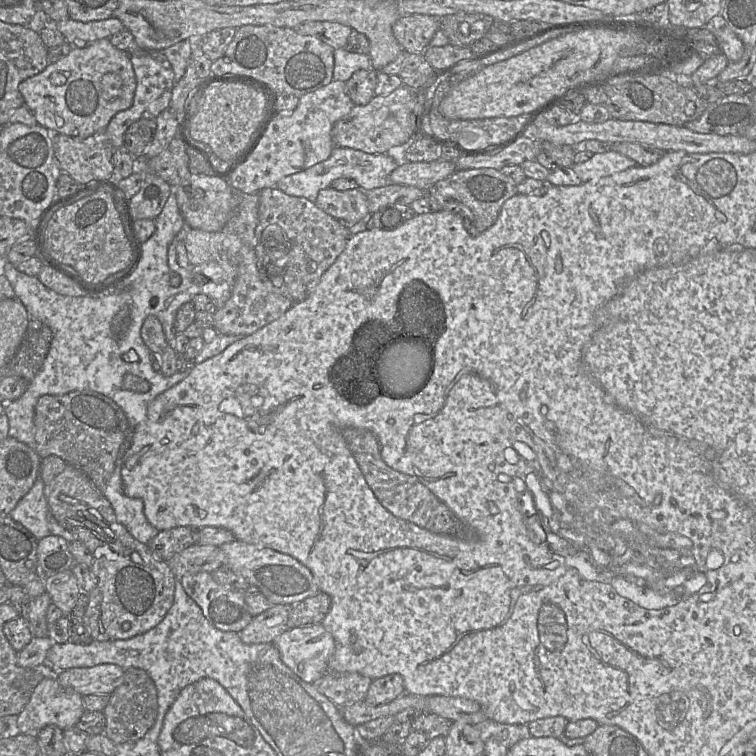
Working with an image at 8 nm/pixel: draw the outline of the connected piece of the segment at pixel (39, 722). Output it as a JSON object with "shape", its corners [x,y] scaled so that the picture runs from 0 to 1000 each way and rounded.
{"shape":[[[62,892],[24,944],[26,970],[49,972],[62,959],[74,959],[83,967],[98,962],[112,942],[108,923],[98,913],[81,907],[70,892]]]}

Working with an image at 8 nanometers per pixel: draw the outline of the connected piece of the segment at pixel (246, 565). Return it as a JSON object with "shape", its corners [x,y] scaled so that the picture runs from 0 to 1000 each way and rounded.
{"shape":[[[313,713],[296,718],[290,725],[298,734],[296,747],[320,762],[331,776],[341,779],[361,800],[386,800],[422,783],[410,753],[385,734]]]}

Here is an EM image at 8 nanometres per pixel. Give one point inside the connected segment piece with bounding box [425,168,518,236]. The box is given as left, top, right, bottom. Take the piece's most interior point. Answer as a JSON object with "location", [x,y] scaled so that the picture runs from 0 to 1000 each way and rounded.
{"location":[631,258]}

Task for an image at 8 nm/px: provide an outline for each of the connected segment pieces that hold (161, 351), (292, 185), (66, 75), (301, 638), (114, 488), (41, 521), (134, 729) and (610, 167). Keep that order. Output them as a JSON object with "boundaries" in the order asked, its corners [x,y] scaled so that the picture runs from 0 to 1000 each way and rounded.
{"boundaries":[[[[196,418],[185,435],[187,447],[198,464],[198,470],[209,474],[212,492],[216,497],[226,497],[234,489],[234,468],[221,451],[214,429],[206,418]]],[[[443,194],[431,212],[373,235],[364,246],[382,259],[402,261],[417,269],[422,253],[437,247],[448,235],[468,238],[483,254],[513,245],[515,233],[525,220],[522,209],[513,202],[489,204],[466,196]]],[[[138,50],[114,61],[97,61],[89,74],[65,83],[56,95],[29,107],[24,119],[32,130],[32,140],[46,152],[49,164],[62,169],[69,177],[115,183],[139,173],[152,151],[173,142],[180,119],[180,103],[172,73],[149,61],[146,52]]],[[[425,824],[378,833],[360,849],[372,873],[401,901],[414,903],[434,890],[434,880],[443,861],[443,847]]],[[[160,604],[155,607],[152,622],[143,635],[136,655],[147,667],[153,687],[187,718],[194,720],[209,706],[190,680],[190,667],[184,659],[171,657],[164,651],[160,634]]],[[[53,628],[40,649],[22,665],[12,681],[19,689],[37,700],[49,714],[69,706],[83,710],[90,718],[102,716],[69,683],[58,655],[58,639]]],[[[185,884],[164,888],[159,906],[144,919],[135,940],[139,950],[138,972],[151,984],[180,980],[202,960],[209,943],[209,921],[205,905],[196,890]]],[[[804,197],[802,201],[784,204],[776,213],[758,216],[755,221],[770,242],[774,242],[811,231],[841,218],[833,209]]]]}

